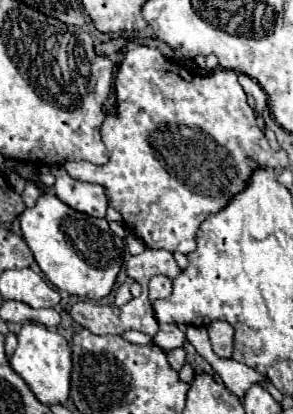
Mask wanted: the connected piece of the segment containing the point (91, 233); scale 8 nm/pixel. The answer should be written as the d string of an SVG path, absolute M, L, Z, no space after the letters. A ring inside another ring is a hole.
M42 195L32 209L20 215L22 237L36 263L60 291L100 301L112 293L122 267L124 249L106 219L94 219L64 205L56 195Z

